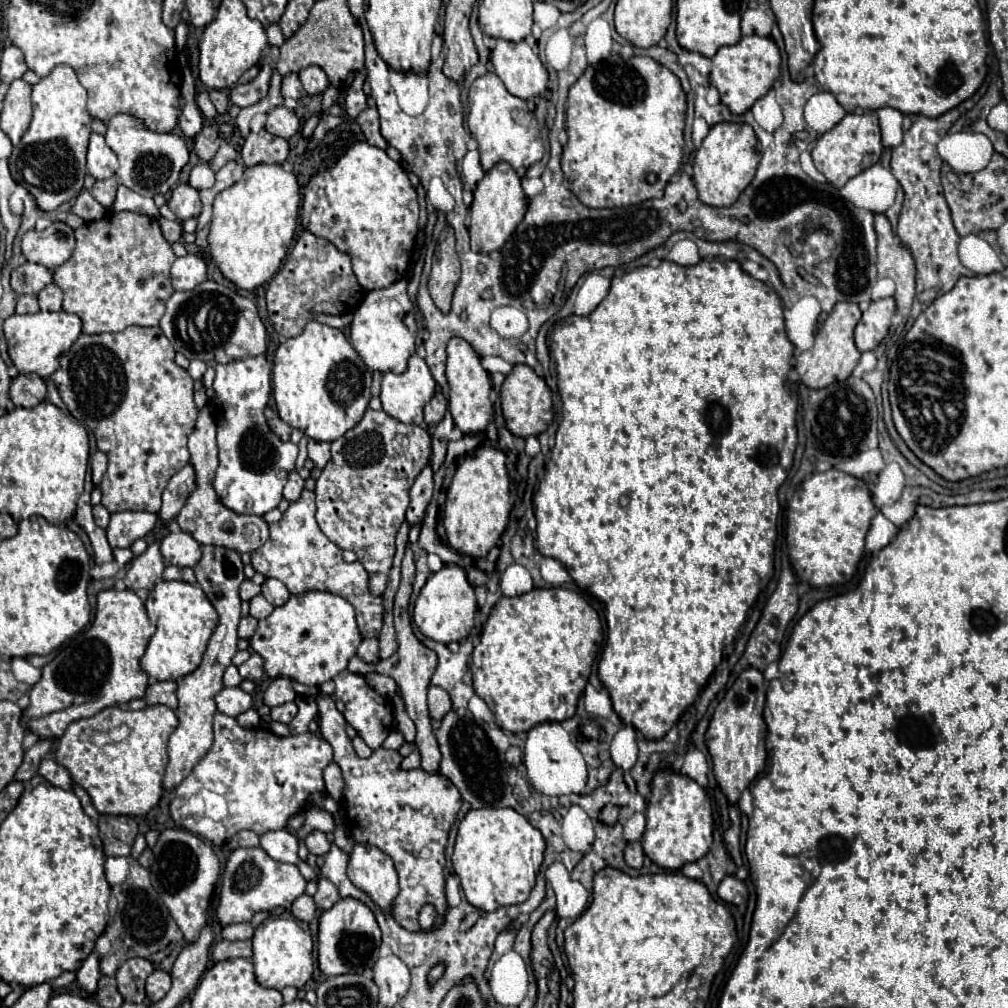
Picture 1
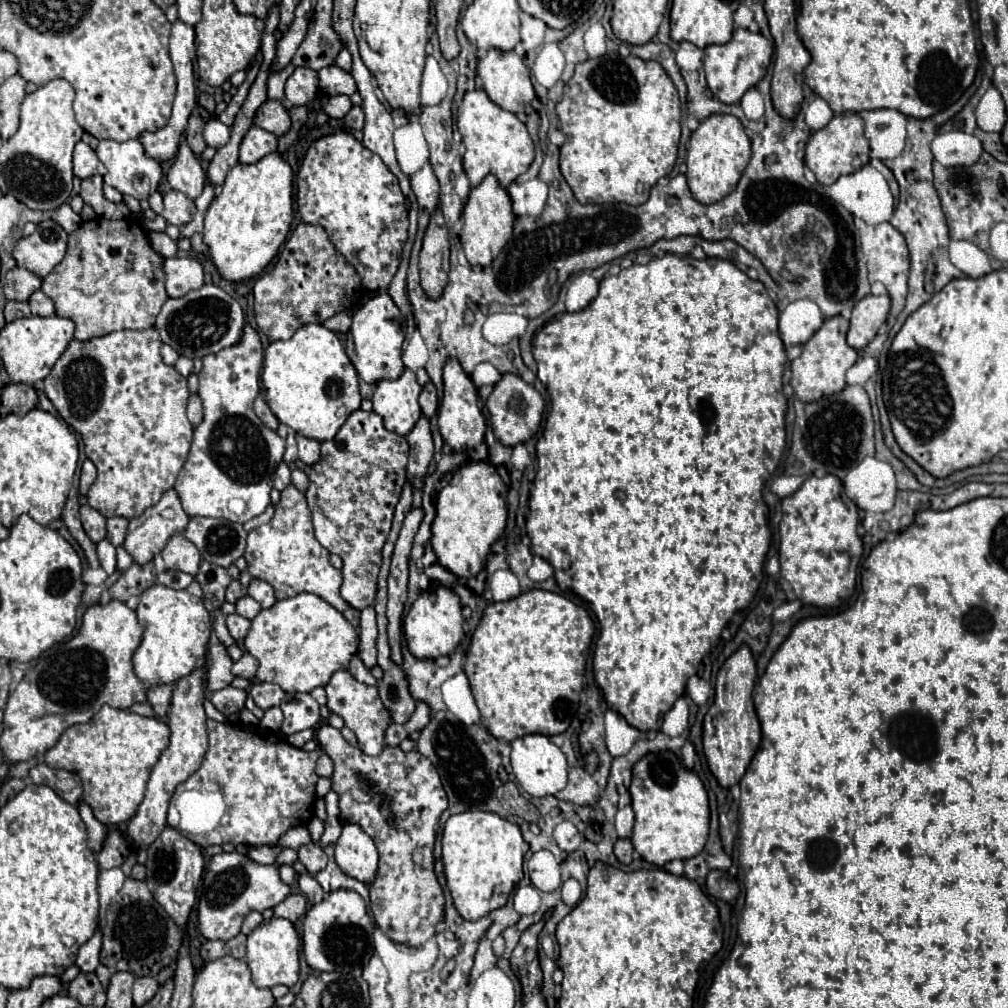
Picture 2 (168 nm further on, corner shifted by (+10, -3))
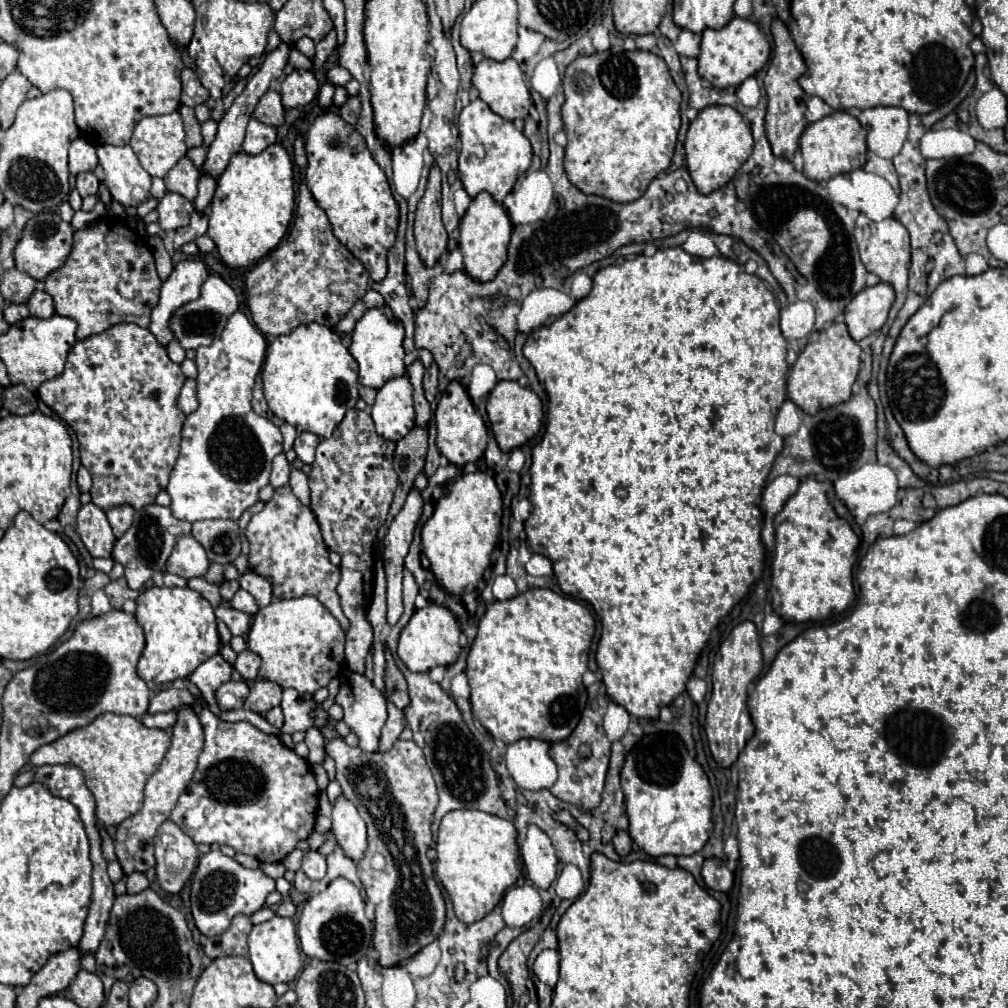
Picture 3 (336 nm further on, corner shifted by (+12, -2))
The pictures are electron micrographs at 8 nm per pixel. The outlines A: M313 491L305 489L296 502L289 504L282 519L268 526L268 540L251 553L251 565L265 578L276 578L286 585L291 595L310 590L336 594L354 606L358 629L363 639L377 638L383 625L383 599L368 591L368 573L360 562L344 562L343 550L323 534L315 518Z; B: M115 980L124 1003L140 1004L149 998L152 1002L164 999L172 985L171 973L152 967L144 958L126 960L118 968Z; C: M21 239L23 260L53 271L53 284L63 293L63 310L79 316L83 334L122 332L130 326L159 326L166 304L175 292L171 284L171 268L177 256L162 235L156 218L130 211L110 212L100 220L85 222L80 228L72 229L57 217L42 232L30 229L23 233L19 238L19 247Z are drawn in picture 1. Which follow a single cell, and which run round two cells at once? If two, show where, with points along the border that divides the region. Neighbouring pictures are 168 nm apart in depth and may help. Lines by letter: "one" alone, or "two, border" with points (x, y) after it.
A: one
B: two, border (154, 968), (144, 983), (146, 996)
C: two, border (75, 229), (73, 252), (65, 262), (61, 263), (53, 271)

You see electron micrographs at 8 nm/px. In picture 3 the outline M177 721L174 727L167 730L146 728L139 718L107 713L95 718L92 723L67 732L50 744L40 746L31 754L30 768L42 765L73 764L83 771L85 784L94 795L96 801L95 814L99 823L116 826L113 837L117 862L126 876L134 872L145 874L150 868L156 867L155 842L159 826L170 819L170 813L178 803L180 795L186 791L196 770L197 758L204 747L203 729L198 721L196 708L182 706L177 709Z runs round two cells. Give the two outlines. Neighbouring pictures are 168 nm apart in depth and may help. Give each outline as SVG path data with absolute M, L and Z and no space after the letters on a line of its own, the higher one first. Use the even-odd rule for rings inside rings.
M182 706L177 709L177 721L170 729L171 743L158 770L150 777L144 787L144 799L141 809L117 826L113 843L117 862L126 876L134 872L145 874L156 867L155 842L159 826L170 819L170 813L178 803L180 795L186 791L196 770L197 758L204 747L203 729L198 721L196 708Z
M107 713L83 728L67 732L54 742L38 747L31 754L28 766L73 764L80 768L88 790L94 795L99 823L104 827L117 827L141 809L146 782L158 770L170 743L170 731L146 728L139 718Z

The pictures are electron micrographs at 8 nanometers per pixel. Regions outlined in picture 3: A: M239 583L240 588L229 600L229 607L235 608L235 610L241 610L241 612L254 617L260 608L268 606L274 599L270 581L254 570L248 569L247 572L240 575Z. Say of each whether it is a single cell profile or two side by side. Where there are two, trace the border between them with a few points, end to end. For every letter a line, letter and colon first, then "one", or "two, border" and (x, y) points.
A: two, border (240, 588), (245, 589), (251, 595), (258, 609)

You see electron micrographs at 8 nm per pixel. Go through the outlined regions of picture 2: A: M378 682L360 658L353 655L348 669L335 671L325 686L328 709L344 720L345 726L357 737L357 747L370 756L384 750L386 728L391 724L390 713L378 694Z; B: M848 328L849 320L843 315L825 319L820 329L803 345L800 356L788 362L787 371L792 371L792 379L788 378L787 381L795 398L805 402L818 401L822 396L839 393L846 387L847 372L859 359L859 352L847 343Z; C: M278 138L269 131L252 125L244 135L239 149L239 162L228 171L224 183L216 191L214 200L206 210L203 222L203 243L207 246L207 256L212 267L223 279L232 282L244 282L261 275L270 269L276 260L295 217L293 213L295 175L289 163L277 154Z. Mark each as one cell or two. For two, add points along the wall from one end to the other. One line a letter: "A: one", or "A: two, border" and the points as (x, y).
A: two, border (347, 669), (361, 682), (376, 686)
B: one
C: two, border (276, 153), (270, 152), (256, 162), (239, 162)

